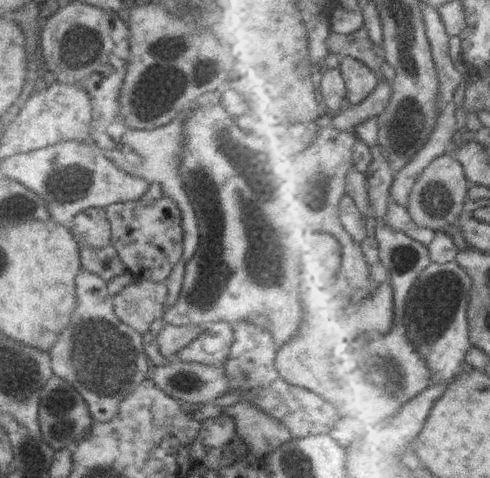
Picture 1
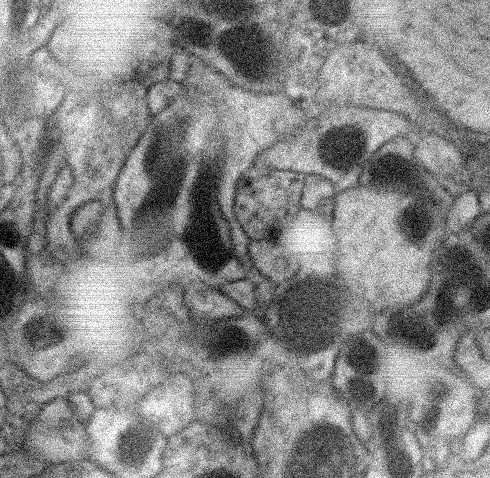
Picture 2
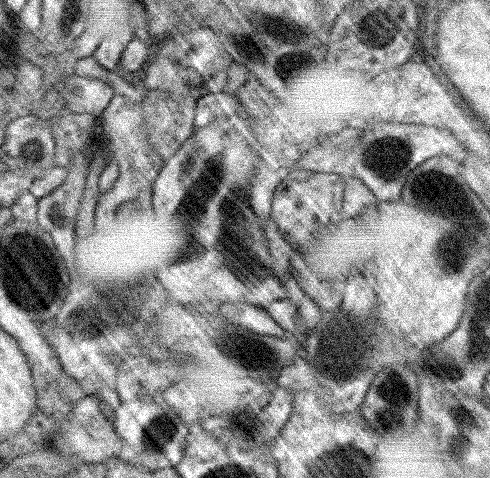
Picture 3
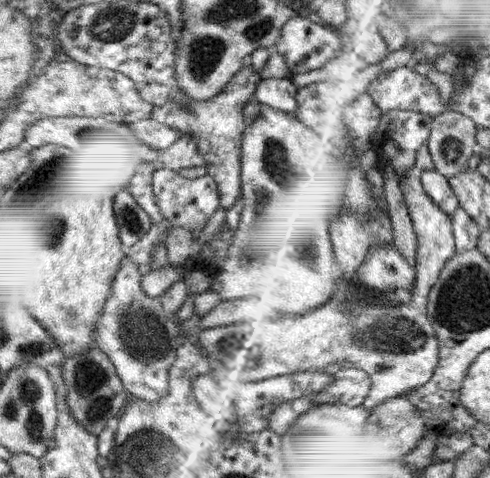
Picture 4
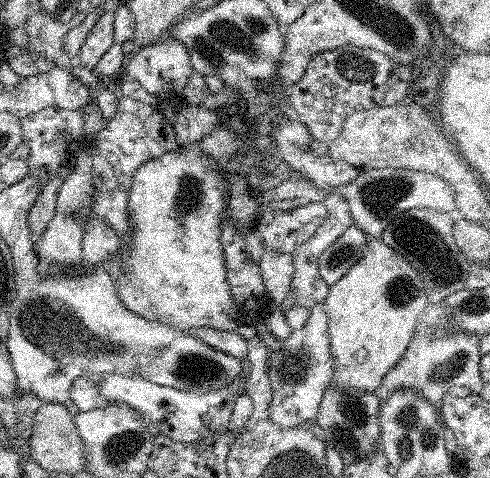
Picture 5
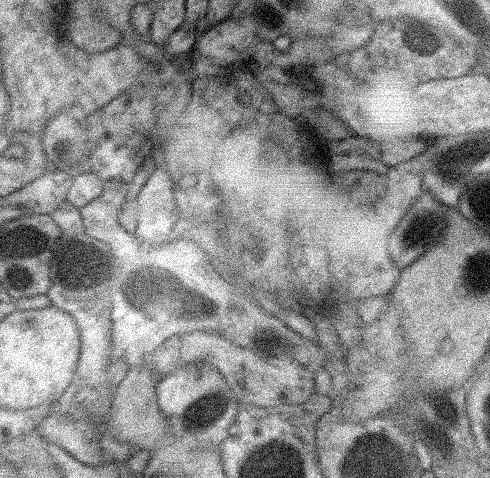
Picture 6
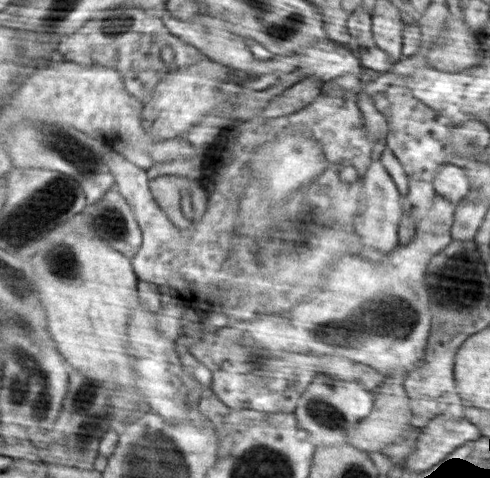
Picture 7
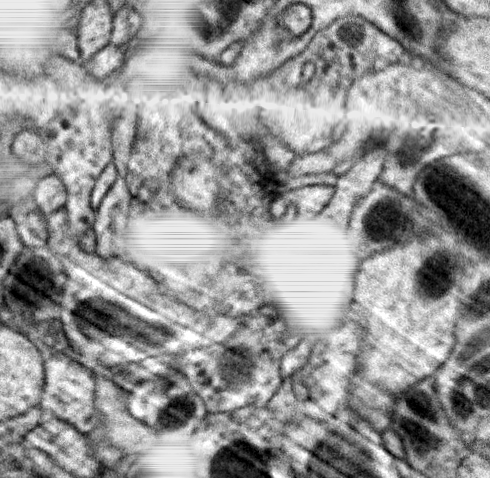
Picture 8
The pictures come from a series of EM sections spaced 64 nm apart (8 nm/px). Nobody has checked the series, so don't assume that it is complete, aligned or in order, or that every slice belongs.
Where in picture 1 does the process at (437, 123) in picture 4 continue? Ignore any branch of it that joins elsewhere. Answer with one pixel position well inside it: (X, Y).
(439, 194)

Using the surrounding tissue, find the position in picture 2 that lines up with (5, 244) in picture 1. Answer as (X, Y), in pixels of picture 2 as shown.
(402, 202)

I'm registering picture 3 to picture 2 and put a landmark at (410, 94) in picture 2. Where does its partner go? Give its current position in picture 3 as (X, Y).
(456, 113)

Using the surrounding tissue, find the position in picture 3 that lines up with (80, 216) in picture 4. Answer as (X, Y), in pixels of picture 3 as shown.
(415, 240)

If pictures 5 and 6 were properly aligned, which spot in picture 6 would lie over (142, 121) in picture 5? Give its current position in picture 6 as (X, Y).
(219, 94)

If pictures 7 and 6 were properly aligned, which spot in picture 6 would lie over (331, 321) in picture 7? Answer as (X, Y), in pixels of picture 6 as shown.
(196, 291)

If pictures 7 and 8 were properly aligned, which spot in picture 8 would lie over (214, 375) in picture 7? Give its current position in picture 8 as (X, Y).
(278, 366)

